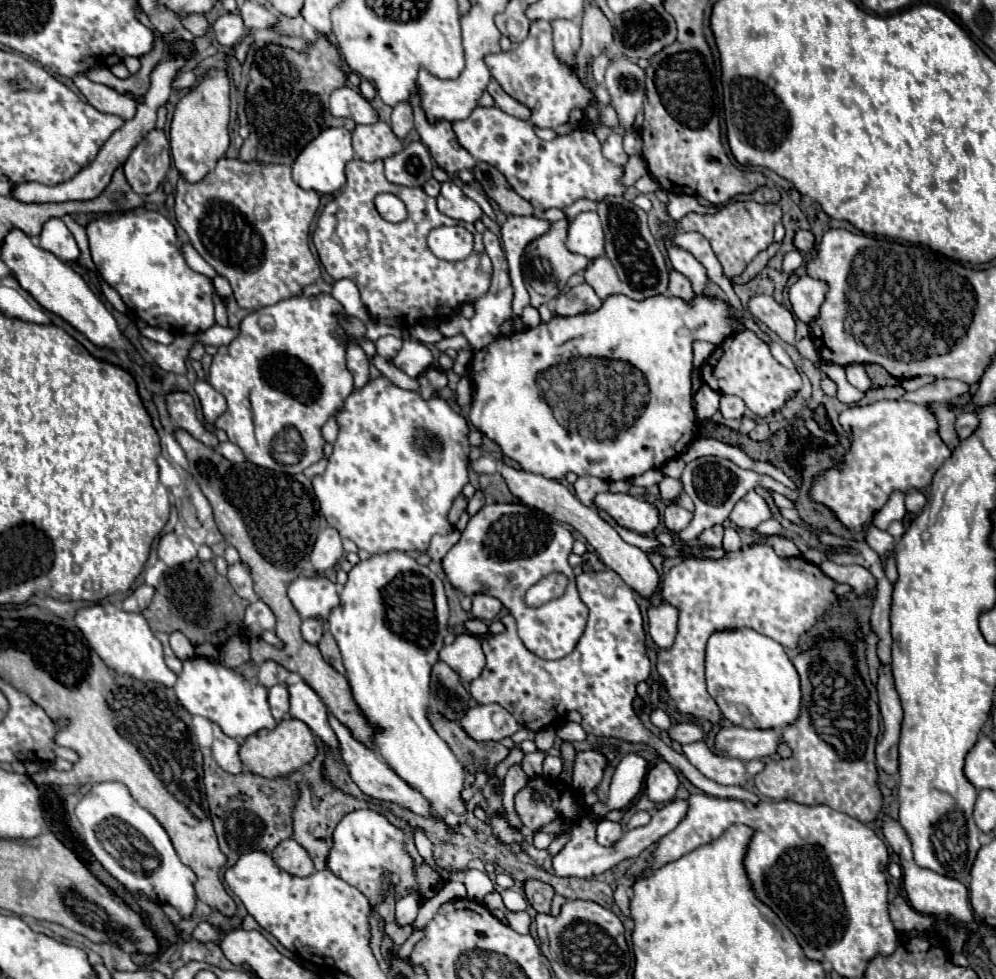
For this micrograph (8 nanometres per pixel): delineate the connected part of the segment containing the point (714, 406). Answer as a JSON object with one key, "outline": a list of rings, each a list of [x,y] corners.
{"outline":[[[702,384],[698,388],[698,392],[694,394],[694,412],[696,412],[696,418],[698,420],[708,420],[716,410],[718,410],[718,400],[720,400],[720,394],[714,392],[708,384]]]}

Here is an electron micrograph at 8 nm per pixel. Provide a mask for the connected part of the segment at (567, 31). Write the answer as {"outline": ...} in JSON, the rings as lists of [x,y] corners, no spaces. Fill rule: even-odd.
{"outline":[[[554,20],[554,52],[560,62],[574,68],[576,52],[580,48],[580,24],[576,20]]]}

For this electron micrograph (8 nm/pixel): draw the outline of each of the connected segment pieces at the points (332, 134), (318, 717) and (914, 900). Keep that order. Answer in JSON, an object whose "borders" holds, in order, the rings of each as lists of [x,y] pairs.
{"borders":[[[[326,128],[304,148],[304,152],[300,152],[296,162],[292,164],[294,182],[304,190],[316,190],[318,194],[332,194],[344,186],[346,182],[344,166],[352,158],[354,150],[352,150],[350,132],[346,128]]],[[[306,682],[290,684],[288,692],[290,692],[290,716],[308,724],[308,728],[316,736],[320,736],[334,752],[338,752],[336,734],[328,724],[328,708],[320,700],[320,696]]],[[[884,818],[884,836],[888,840],[888,844],[892,846],[892,850],[900,856],[900,866],[902,866],[902,880],[904,880],[904,890],[908,896],[908,902],[912,904],[912,908],[920,914],[934,914],[936,918],[956,918],[958,922],[972,922],[974,914],[970,910],[970,902],[968,902],[968,890],[962,882],[940,876],[936,872],[928,872],[926,868],[916,866],[916,862],[912,860],[912,846],[908,844],[908,836],[904,836],[904,830],[900,828],[898,820],[892,818]]]]}

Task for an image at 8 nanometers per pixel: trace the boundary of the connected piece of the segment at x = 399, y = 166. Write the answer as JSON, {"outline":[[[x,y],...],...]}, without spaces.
{"outline":[[[412,142],[396,156],[384,160],[386,180],[400,186],[424,186],[432,178],[432,158],[424,144]]]}

